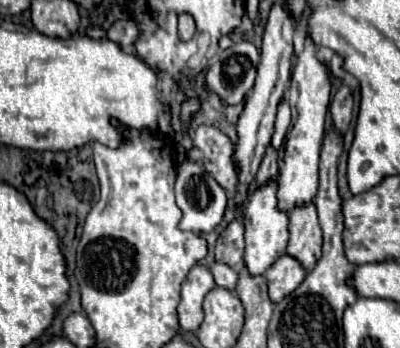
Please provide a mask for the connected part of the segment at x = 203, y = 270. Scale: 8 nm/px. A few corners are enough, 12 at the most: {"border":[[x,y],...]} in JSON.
{"border":[[195,264],[181,284],[179,326],[197,332],[211,270]]}

